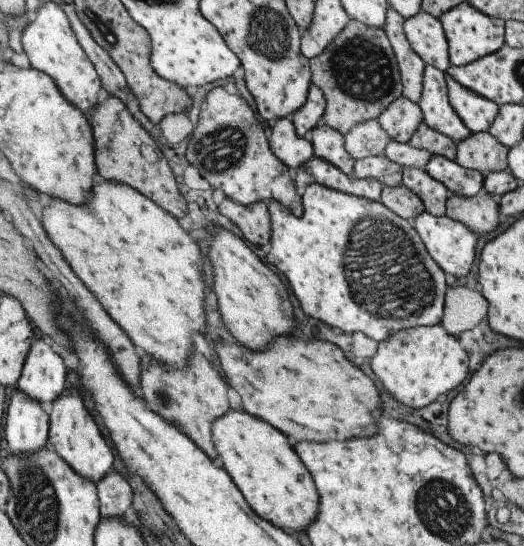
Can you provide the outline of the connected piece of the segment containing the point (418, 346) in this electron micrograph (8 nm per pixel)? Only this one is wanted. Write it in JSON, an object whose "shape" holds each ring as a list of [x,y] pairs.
{"shape":[[[441,323],[416,326],[394,332],[379,342],[371,359],[371,368],[394,400],[402,401],[409,408],[422,408],[440,395],[456,389],[466,379],[468,355],[459,340],[450,336]]]}

